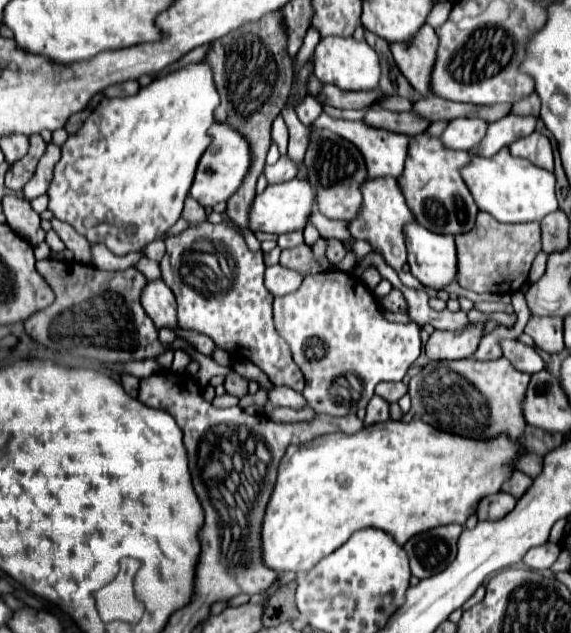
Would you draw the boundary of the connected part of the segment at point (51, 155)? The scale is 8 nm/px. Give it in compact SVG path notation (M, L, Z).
M49 143L45 155L39 159L37 171L33 173L33 177L23 187L25 201L31 201L31 199L35 199L35 197L39 197L39 195L43 195L47 191L47 187L49 187L49 183L53 179L53 167L55 167L59 155L61 155L61 149L55 147L53 143Z

